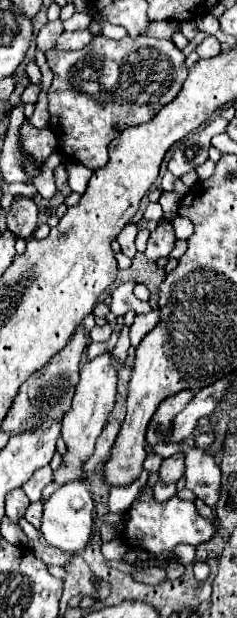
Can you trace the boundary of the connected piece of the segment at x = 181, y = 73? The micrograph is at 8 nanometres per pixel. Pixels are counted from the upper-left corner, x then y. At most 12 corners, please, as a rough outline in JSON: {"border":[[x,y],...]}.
{"border":[[172,40],[46,60],[50,130],[90,170],[188,76]]}

